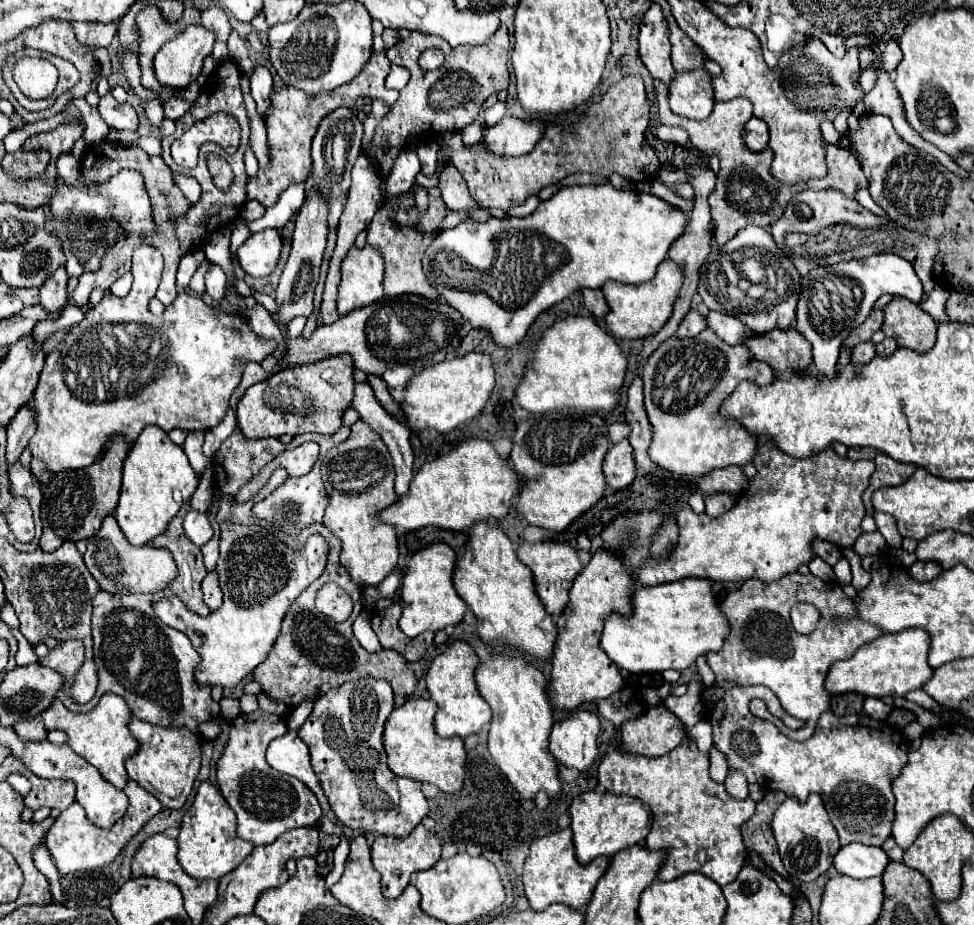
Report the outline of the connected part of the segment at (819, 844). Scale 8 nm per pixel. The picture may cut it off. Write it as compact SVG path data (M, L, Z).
M809 794L805 804L799 804L797 798L787 798L775 810L771 826L779 846L783 866L791 874L791 878L799 882L811 882L817 880L821 874L825 874L827 868L833 864L835 852L841 848L837 832L823 808L819 794Z

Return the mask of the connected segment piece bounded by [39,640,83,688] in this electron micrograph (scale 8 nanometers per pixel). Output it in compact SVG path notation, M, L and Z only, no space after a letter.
M59 640L55 648L49 650L45 658L39 660L43 666L63 674L65 686L71 686L71 680L79 666L83 664L83 644L79 640Z

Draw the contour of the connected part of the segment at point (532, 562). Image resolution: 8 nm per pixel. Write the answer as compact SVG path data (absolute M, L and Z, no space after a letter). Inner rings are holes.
M523 542L517 550L519 560L531 568L533 572L533 582L535 582L535 592L541 600L541 604L545 606L545 610L549 614L561 614L567 600L569 600L569 588L573 584L573 580L577 578L577 574L583 570L583 566L579 564L577 558L577 550L569 544L569 542Z

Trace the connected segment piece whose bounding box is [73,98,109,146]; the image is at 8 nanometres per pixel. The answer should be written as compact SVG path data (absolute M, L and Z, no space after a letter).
M77 98L77 100L73 100L73 102L75 102L77 110L81 112L81 118L83 118L83 124L85 124L85 142L87 142L89 146L95 146L95 144L103 142L105 136L107 136L109 126L103 122L103 118L99 116L97 108L89 106L89 104L85 102L85 98Z

